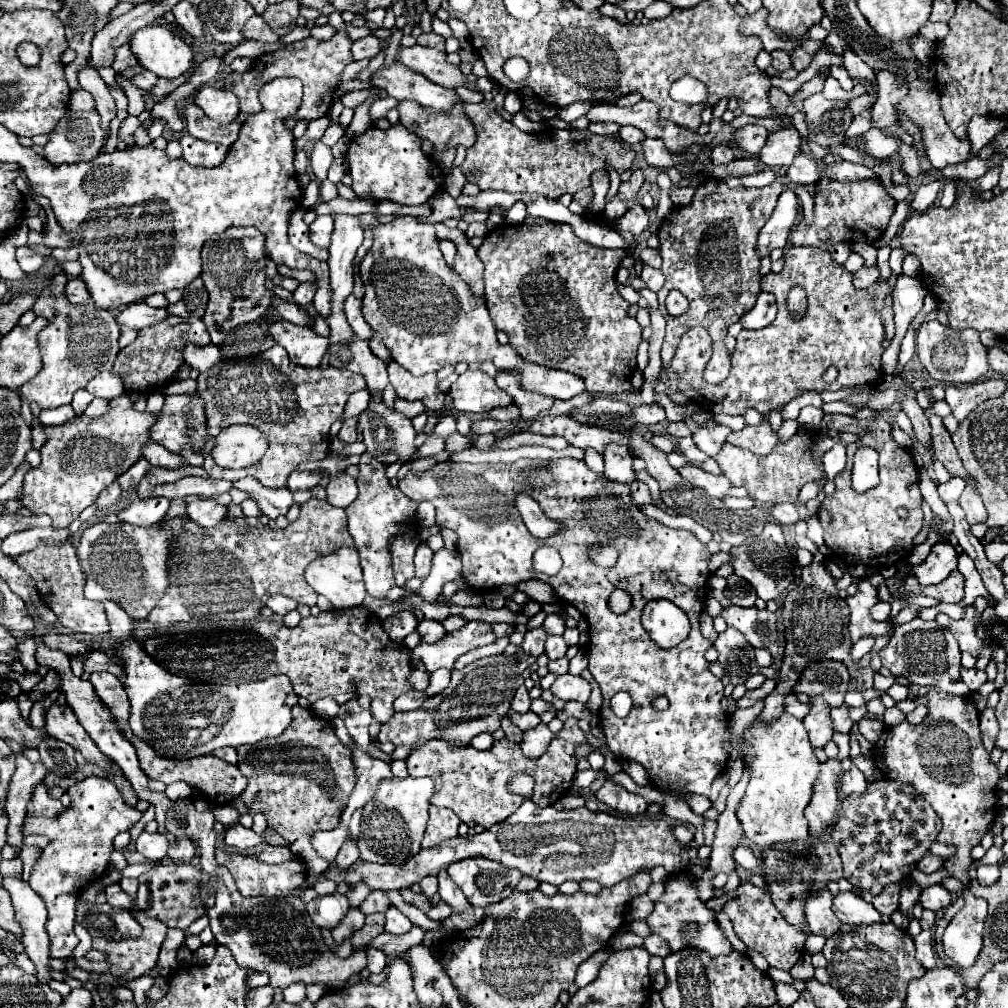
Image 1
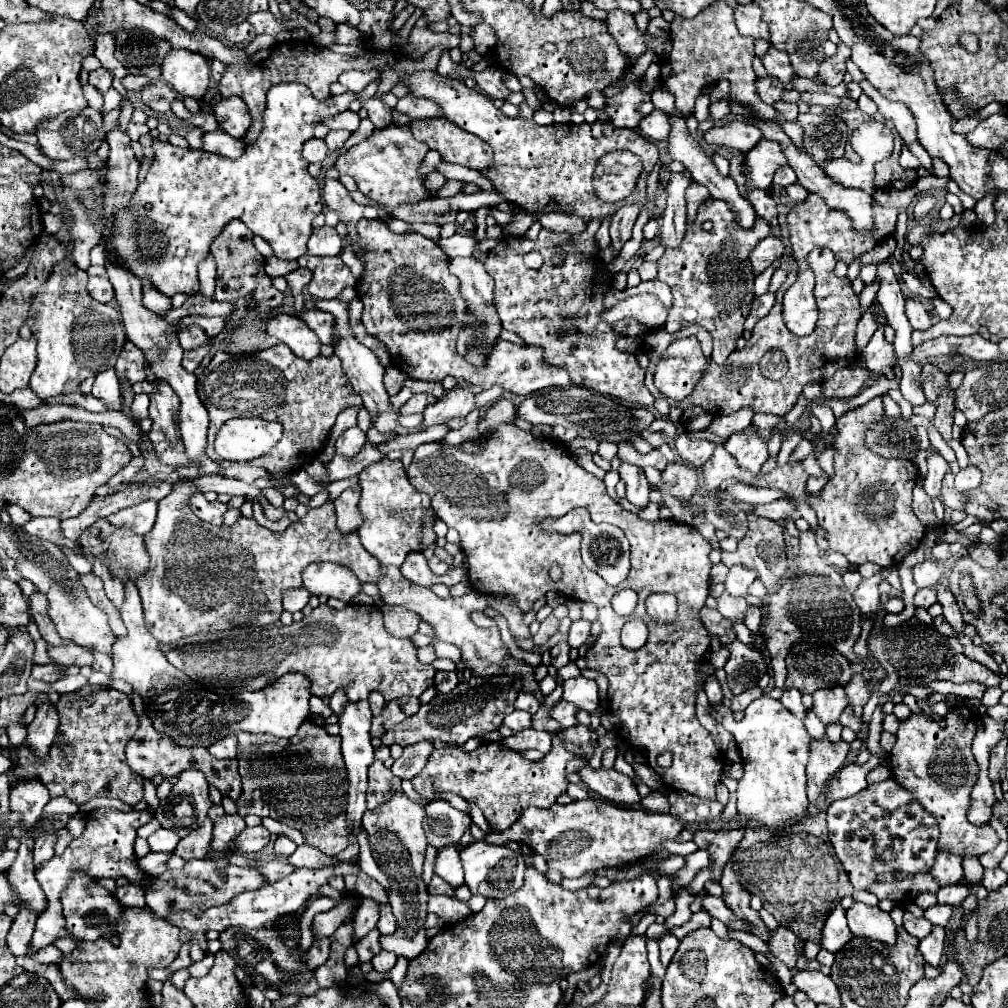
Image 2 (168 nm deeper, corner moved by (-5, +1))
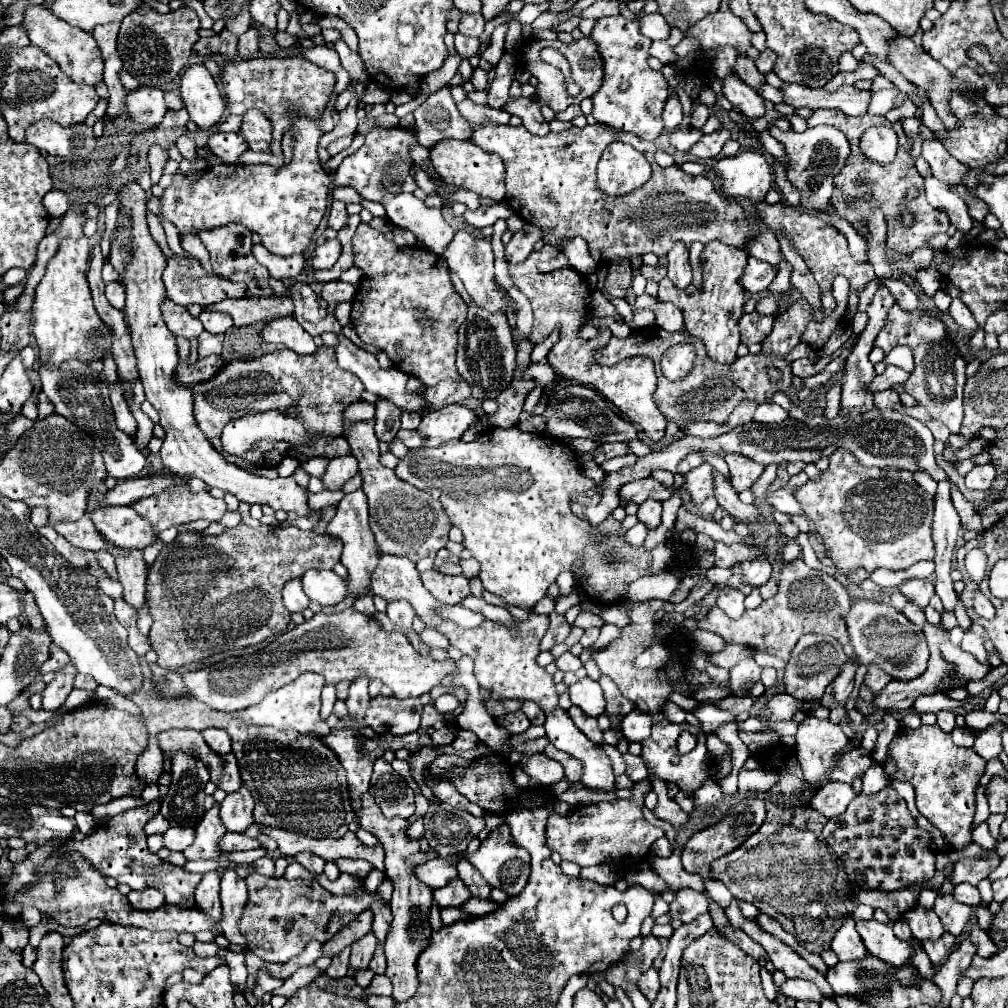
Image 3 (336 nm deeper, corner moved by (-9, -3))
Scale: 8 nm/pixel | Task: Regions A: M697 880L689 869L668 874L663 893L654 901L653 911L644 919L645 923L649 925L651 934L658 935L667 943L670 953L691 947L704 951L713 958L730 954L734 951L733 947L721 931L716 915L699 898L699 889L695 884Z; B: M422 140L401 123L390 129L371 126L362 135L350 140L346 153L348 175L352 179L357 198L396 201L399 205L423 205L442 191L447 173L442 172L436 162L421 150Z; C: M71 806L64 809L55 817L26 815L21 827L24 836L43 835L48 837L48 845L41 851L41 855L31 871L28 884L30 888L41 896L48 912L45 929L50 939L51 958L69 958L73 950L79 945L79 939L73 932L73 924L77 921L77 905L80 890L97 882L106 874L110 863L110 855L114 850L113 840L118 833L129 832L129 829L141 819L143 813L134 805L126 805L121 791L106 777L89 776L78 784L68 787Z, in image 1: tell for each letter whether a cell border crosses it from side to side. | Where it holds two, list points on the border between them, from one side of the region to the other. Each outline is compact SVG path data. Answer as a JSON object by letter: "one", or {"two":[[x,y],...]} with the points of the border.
{"A":"one","B":"one","C":"one"}

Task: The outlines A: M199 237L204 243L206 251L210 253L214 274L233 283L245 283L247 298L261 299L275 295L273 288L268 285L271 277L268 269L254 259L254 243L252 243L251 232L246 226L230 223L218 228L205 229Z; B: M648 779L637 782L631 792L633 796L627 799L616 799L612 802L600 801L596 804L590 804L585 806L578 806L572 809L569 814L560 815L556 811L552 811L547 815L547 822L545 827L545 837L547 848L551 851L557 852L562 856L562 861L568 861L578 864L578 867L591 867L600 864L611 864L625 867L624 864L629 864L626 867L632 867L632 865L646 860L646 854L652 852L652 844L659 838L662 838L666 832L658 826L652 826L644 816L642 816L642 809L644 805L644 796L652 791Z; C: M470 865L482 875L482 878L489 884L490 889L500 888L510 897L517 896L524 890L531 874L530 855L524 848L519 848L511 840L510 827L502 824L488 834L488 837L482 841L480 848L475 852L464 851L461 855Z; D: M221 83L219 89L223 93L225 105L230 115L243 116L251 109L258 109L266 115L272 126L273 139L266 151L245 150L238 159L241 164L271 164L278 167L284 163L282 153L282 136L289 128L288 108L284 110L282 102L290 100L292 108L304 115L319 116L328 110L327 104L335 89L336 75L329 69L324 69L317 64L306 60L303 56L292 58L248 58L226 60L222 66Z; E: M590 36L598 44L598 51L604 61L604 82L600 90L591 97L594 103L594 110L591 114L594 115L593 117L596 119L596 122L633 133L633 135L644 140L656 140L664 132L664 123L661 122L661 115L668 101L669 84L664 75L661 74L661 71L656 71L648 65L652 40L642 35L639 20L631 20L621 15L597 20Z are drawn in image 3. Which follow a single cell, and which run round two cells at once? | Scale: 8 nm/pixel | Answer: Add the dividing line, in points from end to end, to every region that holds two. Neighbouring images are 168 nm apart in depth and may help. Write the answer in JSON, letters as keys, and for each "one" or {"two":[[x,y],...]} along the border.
{"A":"one","B":"one","C":"one","D":"one","E":"one"}

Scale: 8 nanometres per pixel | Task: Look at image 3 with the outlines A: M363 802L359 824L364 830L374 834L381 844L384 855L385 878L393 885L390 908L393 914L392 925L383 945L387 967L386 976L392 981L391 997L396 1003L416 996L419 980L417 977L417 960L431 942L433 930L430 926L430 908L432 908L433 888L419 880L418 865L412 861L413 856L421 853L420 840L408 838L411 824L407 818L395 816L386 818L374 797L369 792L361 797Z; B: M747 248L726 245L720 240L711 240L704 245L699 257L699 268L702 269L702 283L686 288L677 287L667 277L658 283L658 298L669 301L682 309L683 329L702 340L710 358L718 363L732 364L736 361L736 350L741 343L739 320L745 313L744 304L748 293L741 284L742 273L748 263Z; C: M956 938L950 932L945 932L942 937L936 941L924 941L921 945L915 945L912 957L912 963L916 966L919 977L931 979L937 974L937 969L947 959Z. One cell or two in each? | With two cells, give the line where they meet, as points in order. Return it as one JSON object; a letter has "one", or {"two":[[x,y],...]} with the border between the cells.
{"A":"one","B":"one","C":{"two":[[921,945],[929,961],[937,968]]}}

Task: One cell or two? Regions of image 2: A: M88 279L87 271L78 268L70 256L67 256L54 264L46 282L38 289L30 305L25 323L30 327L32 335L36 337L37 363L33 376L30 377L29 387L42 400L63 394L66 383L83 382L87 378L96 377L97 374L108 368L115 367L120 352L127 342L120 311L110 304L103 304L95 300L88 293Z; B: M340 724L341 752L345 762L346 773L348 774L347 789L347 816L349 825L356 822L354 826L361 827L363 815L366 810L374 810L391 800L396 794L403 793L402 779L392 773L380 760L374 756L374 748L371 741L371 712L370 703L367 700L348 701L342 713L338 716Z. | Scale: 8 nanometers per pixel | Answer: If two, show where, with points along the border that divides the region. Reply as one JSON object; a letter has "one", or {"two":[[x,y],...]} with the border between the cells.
{"A":"one","B":{"two":[[375,759],[369,765],[366,774],[367,809]]}}

